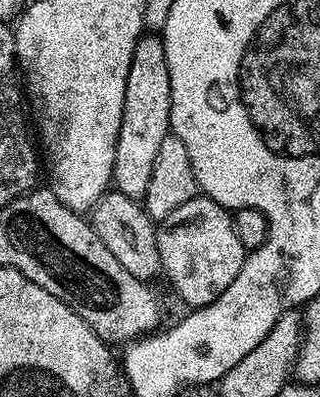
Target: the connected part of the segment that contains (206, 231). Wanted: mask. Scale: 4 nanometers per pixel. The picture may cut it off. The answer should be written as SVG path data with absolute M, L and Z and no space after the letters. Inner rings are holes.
M196 195L158 222L155 234L157 251L161 251L162 276L167 277L176 295L191 309L213 303L213 299L237 279L247 258L248 250L243 248L241 239L237 239L231 219L232 214L213 198Z

